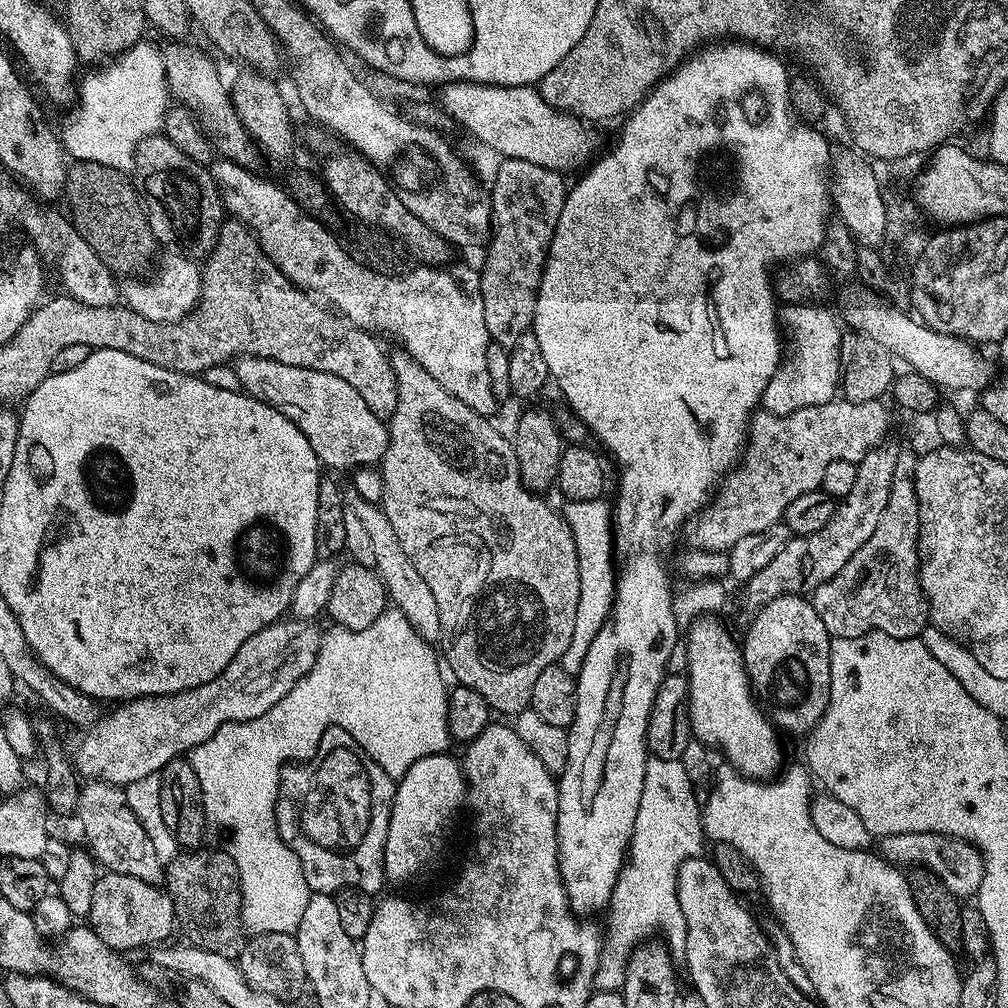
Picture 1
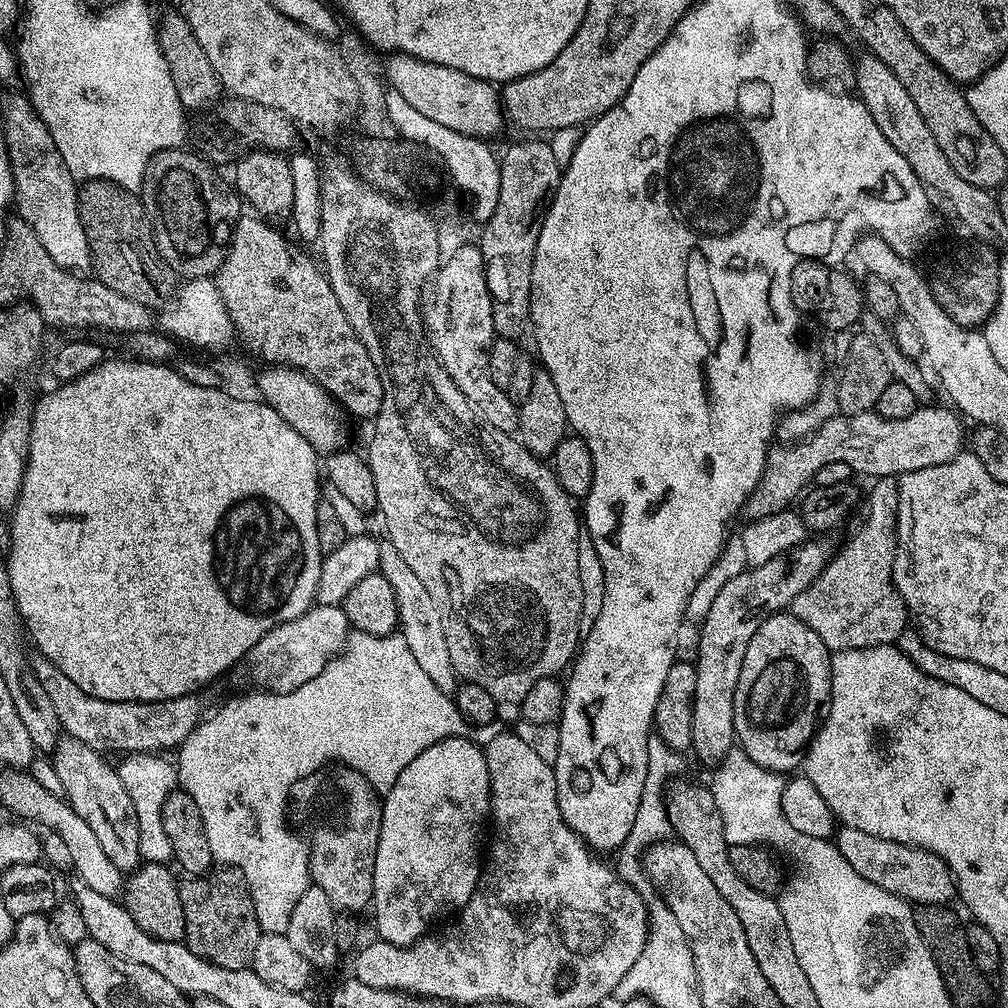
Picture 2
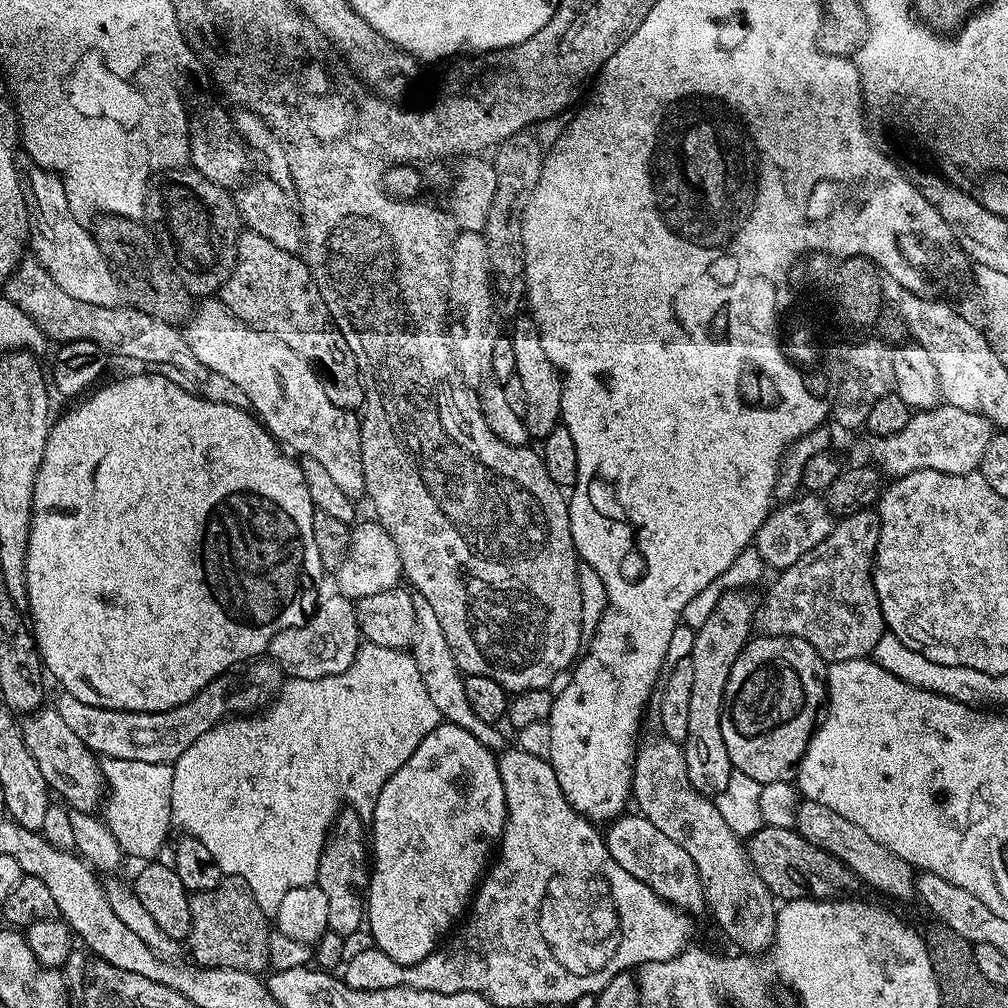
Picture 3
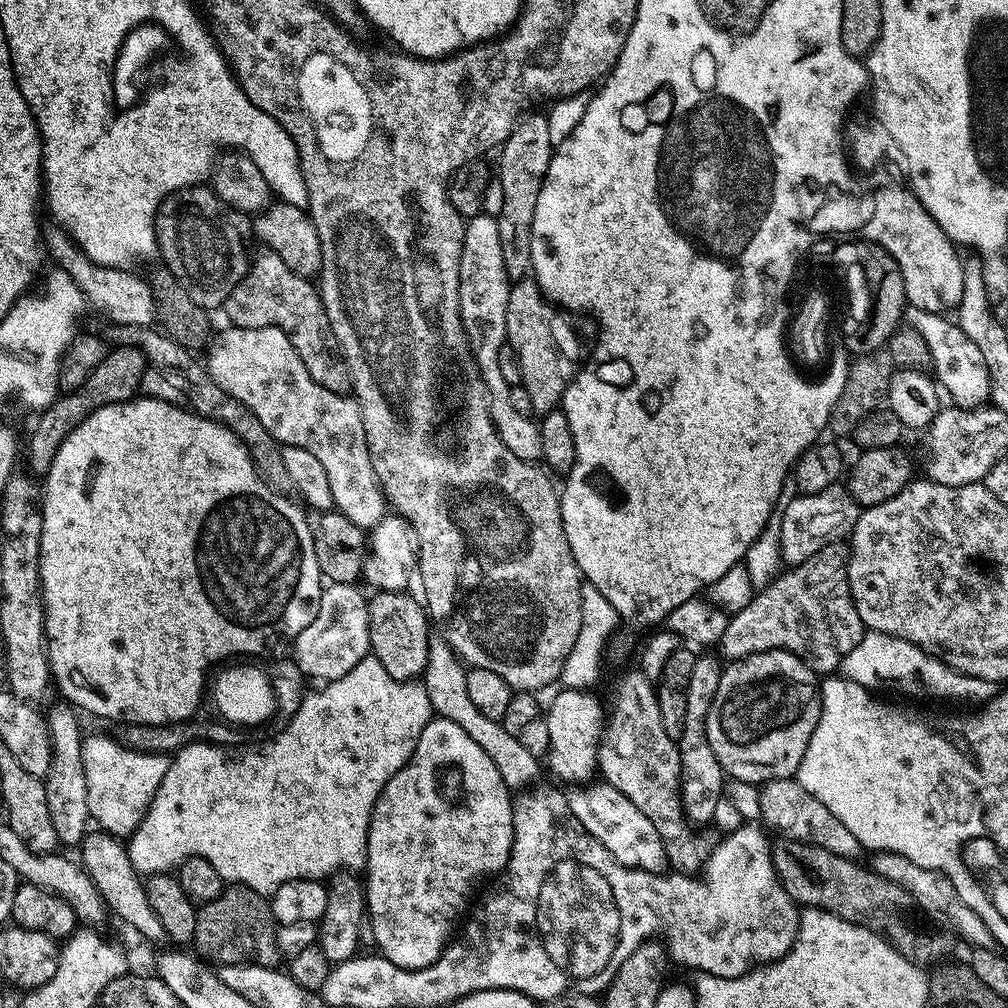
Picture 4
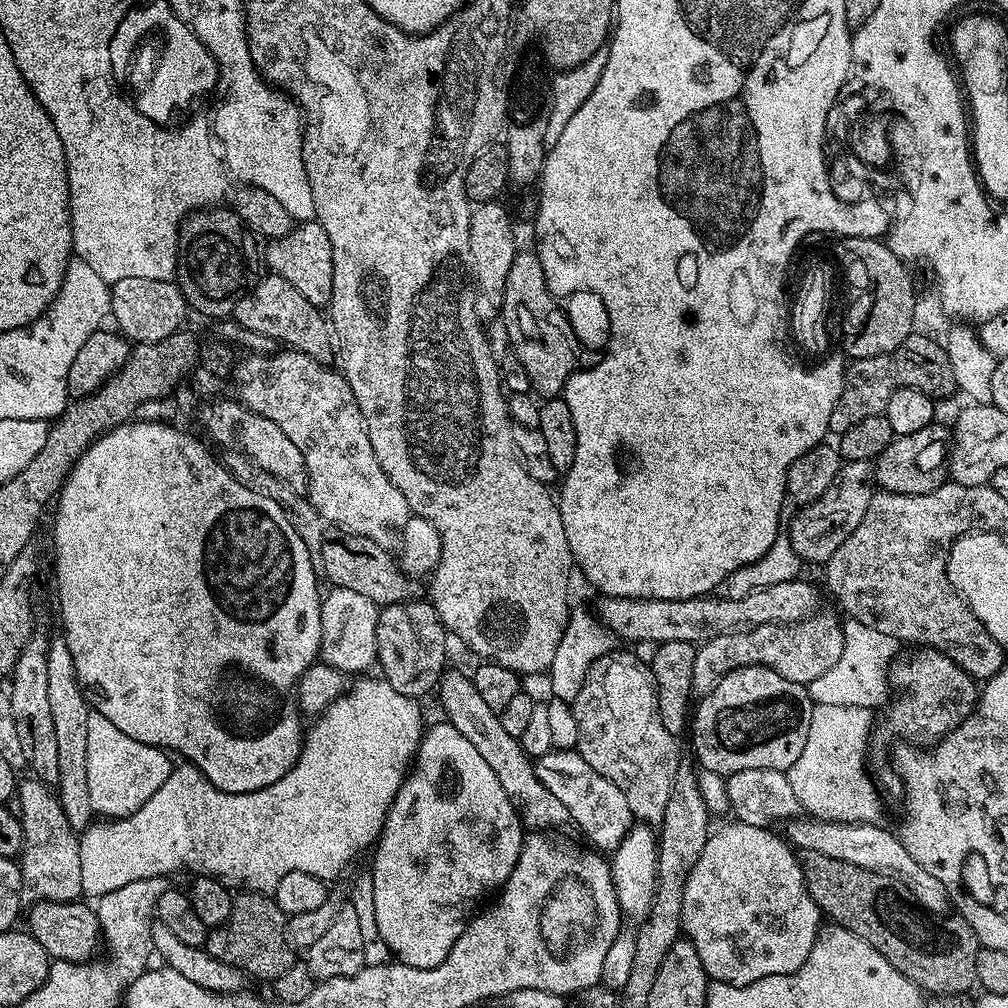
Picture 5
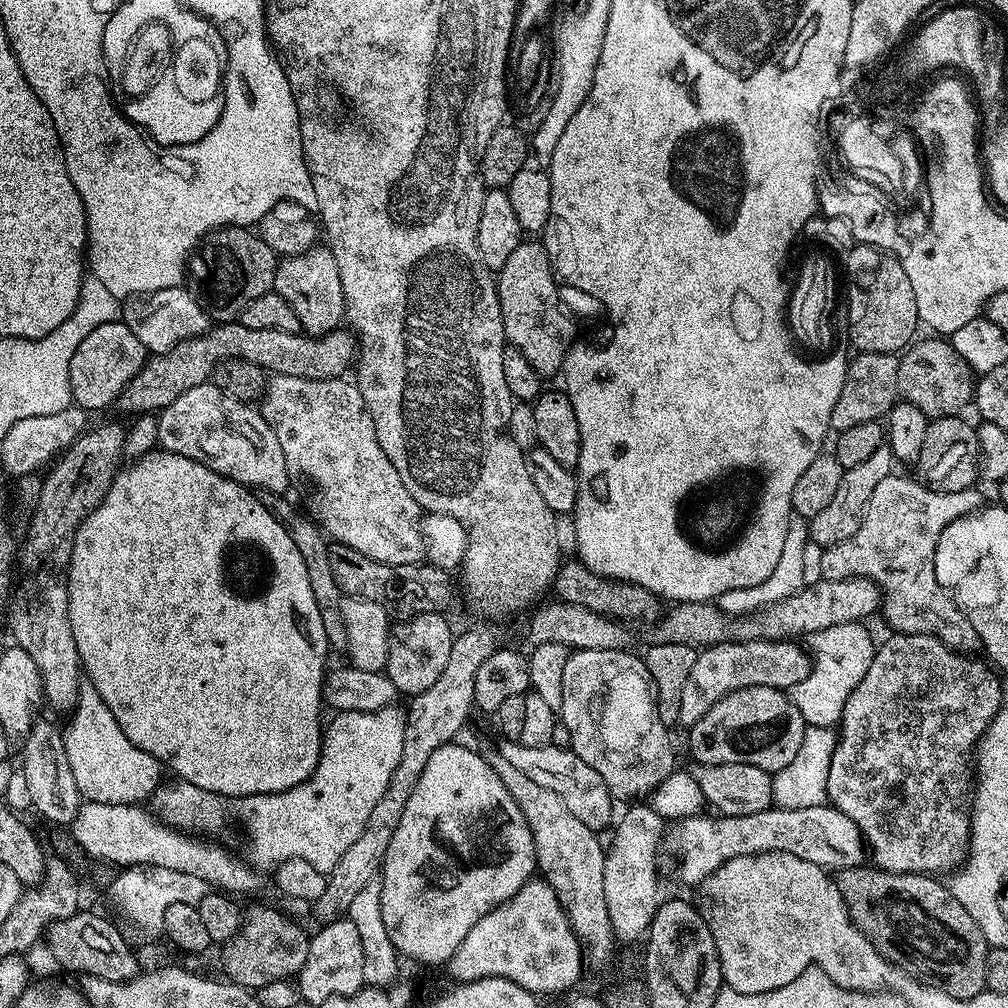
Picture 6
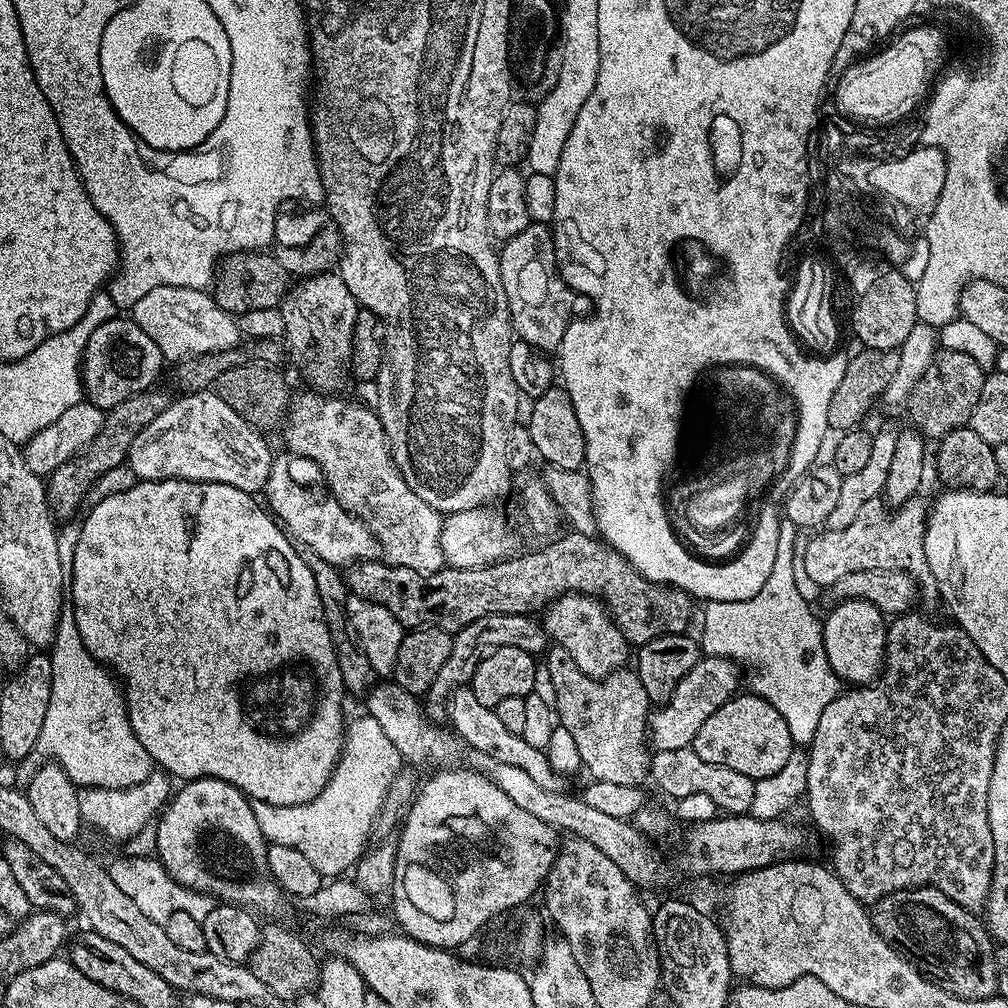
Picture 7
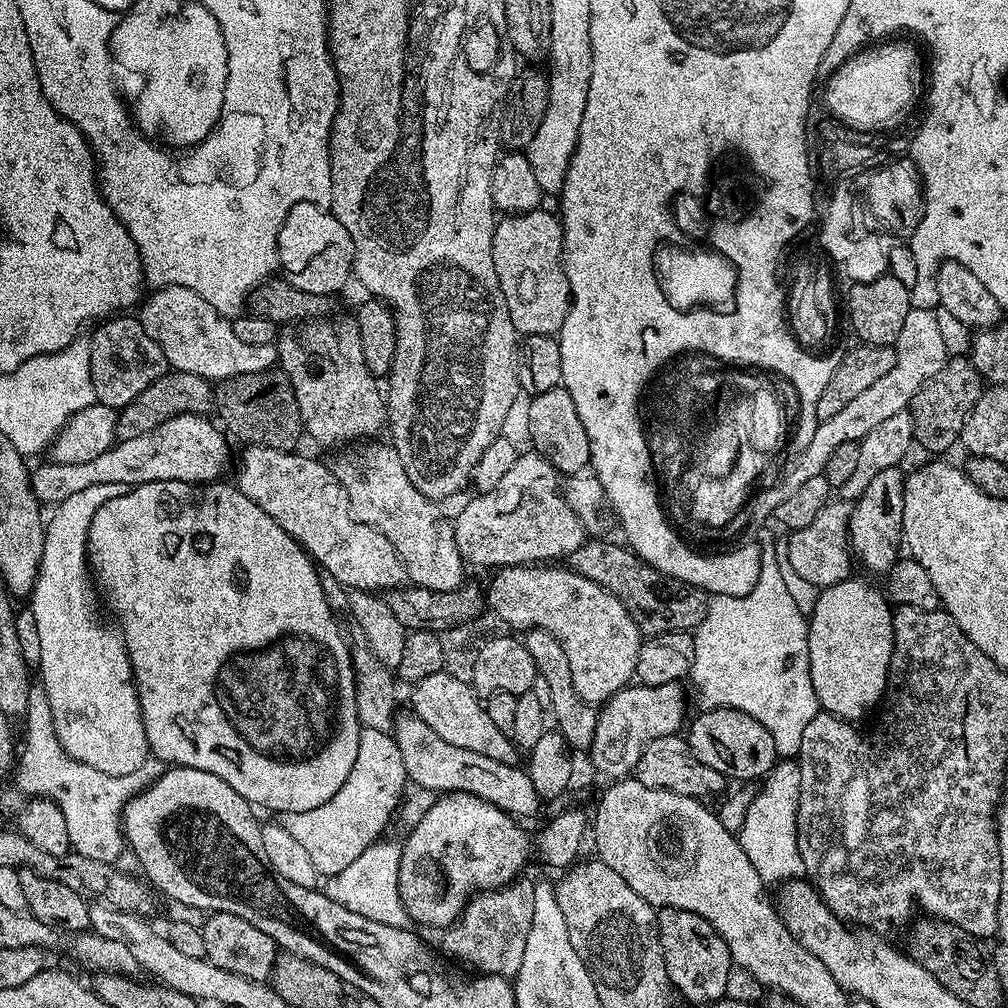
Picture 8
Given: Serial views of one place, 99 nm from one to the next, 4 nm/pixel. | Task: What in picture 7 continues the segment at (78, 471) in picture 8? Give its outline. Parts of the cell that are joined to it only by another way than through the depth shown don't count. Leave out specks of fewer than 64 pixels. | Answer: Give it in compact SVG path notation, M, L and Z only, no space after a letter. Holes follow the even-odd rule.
M215 390L180 394L169 403L162 414L154 418L134 438L128 451L126 467L141 480L197 480L198 482L218 482L234 486L243 492L263 493L270 476L274 453L267 444L265 433L255 428L242 414L234 414Z

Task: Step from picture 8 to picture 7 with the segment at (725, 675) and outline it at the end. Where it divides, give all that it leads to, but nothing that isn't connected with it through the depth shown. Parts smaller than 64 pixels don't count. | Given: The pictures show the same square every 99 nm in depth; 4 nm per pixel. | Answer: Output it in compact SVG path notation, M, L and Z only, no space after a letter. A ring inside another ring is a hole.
M787 534L778 540L774 570L754 598L738 602L709 600L703 605L704 629L698 643L704 656L724 656L733 662L745 660L753 664L760 673L753 678L751 691L782 714L786 726L790 726L793 745L807 746L812 743L814 730L818 730L822 710L830 706L842 684L826 658L821 617L812 613L813 605L794 587L791 538Z

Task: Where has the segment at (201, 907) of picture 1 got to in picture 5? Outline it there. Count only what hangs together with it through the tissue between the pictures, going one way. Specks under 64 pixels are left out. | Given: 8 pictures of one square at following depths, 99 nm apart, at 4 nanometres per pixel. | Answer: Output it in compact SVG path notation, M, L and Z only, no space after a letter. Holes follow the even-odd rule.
M241 891L233 899L230 918L211 929L203 949L227 966L237 967L246 977L273 982L286 974L298 960L297 953L286 936L288 925L284 912L271 895L262 892Z

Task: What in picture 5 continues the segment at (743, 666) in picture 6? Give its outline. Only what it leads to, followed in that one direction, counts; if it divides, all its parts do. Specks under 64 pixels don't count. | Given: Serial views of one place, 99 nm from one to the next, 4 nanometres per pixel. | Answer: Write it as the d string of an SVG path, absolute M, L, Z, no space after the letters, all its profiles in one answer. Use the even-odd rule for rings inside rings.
M813 615L796 624L763 624L735 634L722 634L703 641L696 649L694 658L693 693L707 694L726 674L736 668L746 666L766 666L772 668L782 678L805 686L813 684L838 658L844 649L844 625L832 616Z

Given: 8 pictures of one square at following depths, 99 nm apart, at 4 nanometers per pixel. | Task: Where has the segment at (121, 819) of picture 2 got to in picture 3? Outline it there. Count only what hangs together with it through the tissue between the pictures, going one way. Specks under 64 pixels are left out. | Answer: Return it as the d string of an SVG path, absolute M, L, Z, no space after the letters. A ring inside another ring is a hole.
M44 706L25 715L20 724L20 732L34 762L38 764L38 770L42 770L42 778L46 778L49 789L55 795L57 792L61 796L57 797L65 805L89 813L101 807L106 785L100 772L100 760L86 746L86 742L82 742L82 738L78 738L78 734L74 734L74 730L66 726L66 722L62 722L55 707Z

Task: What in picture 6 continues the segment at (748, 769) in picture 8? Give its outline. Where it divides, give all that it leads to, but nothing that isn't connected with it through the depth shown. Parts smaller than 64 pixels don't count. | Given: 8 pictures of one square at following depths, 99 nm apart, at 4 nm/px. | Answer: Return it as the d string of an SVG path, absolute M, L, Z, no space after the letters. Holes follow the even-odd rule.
M750 686L723 696L698 722L687 729L688 744L697 765L746 762L758 770L776 773L790 762L802 746L806 725L787 691L770 686Z

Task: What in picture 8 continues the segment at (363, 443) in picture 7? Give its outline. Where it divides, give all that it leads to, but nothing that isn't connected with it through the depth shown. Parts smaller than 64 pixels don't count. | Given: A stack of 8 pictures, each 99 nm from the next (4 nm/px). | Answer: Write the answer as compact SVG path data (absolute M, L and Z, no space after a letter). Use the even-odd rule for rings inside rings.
M368 442L348 460L340 481L348 492L352 512L362 523L378 530L394 546L408 570L413 585L435 592L454 592L465 583L466 562L456 549L456 529L453 521L440 513L441 505L430 499L410 482L406 466L391 443Z

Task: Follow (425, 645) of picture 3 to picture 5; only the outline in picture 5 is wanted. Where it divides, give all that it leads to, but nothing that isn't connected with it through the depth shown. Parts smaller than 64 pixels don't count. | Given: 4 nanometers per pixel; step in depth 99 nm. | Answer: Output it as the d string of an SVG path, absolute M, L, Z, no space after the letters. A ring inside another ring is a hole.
M445 671L440 678L439 692L440 704L448 715L445 716L447 723L452 724L458 734L463 734L477 748L478 754L482 754L482 759L490 766L490 770L494 770L498 782L502 782L502 790L506 790L506 798L510 798L510 802L520 813L525 829L560 830L556 828L567 825L569 819L566 806L562 806L562 802L558 802L558 798L554 798L554 794L550 794L546 786L542 786L533 757L525 754L517 737L506 734L497 712L486 706L486 701L478 694L478 686L472 684L471 675Z

